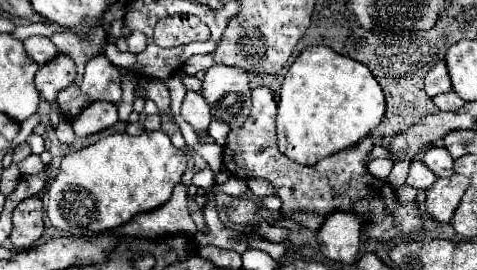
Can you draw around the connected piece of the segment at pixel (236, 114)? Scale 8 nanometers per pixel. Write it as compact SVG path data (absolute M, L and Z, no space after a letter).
M215 65L205 71L203 79L203 97L211 105L211 125L209 125L209 135L215 139L217 145L225 147L227 135L235 129L239 129L249 111L251 111L251 77L249 71L237 69L237 67L225 67L225 65Z

